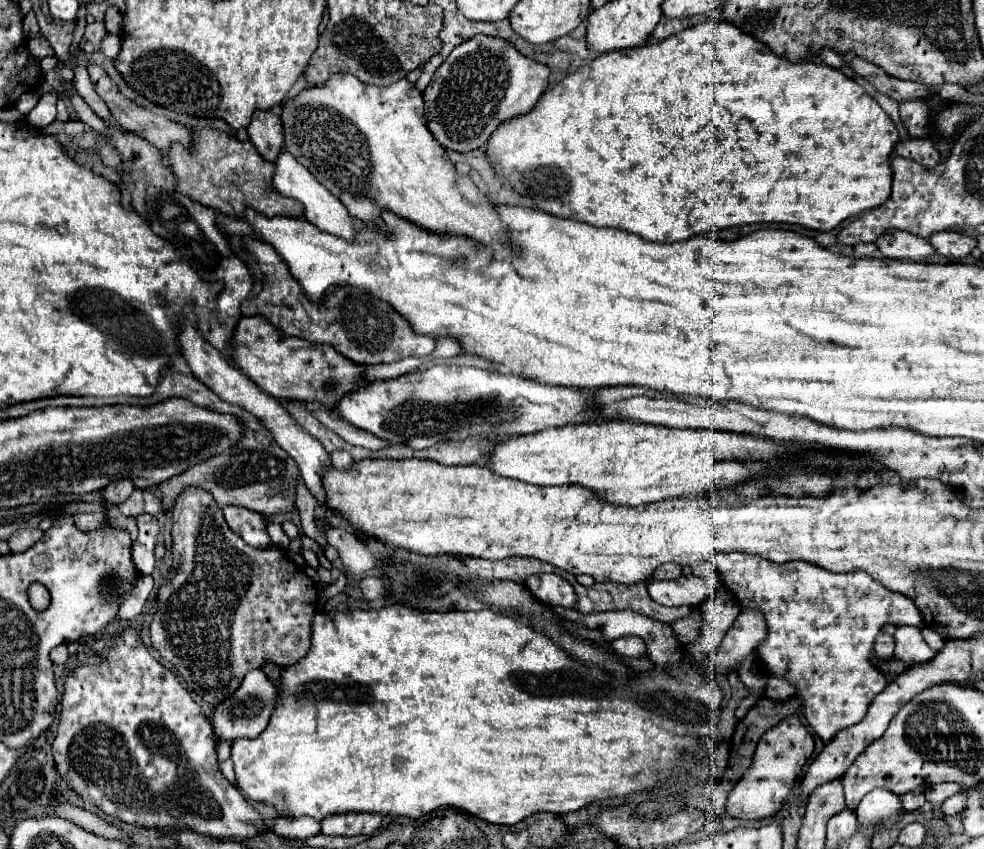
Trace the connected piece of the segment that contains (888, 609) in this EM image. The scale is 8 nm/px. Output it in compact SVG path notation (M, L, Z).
M742 552L716 556L718 571L726 588L738 598L742 608L762 610L768 636L756 648L756 656L766 664L768 672L776 678L786 678L798 686L798 696L804 700L804 712L816 734L828 742L838 730L858 724L872 702L872 698L884 690L886 678L870 664L870 654L878 632L888 624L920 628L920 612L912 600L900 592L892 592L866 572L834 574L816 564L792 560L788 564L776 564L760 556L744 556Z

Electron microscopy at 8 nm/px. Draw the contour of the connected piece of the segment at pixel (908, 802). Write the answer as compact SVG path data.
M916 790L916 792L908 792L908 794L904 794L904 796L900 796L902 798L902 802L904 802L904 808L906 810L920 810L922 806L924 806L924 794L920 792L920 790Z

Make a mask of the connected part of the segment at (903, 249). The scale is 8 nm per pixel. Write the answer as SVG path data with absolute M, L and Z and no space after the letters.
M892 230L880 236L876 242L882 256L890 260L914 260L914 262L928 262L932 256L936 256L936 250L932 244L920 236L912 236L910 232Z

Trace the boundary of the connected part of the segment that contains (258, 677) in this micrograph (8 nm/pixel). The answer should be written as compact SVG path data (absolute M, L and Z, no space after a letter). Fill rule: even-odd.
M252 670L246 674L242 686L222 704L218 704L212 716L212 726L218 736L218 740L236 740L236 738L256 738L264 732L268 726L268 720L278 704L278 692L276 684L270 682L270 678L262 670Z

